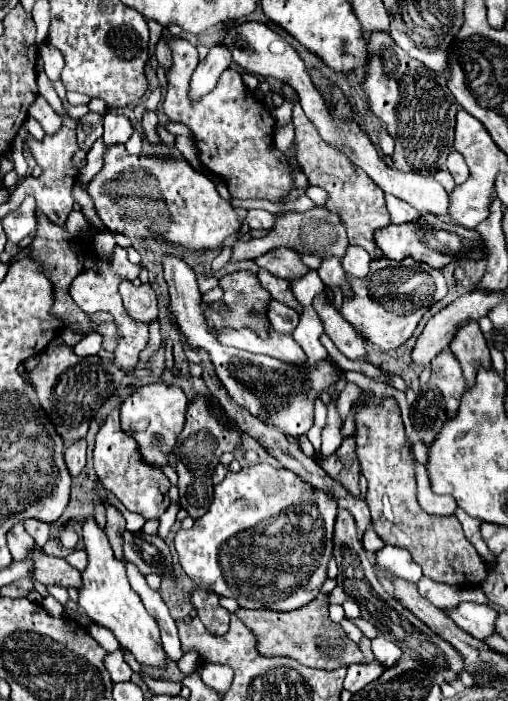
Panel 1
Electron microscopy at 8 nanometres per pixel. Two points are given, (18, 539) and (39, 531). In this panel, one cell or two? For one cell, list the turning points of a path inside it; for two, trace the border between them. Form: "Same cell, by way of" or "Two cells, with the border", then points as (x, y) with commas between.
Two cells, with the border (24, 522), (24, 526), (27, 530), (27, 533), (31, 535), (31, 537), (33, 537), (33, 539), (35, 540), (36, 548)

